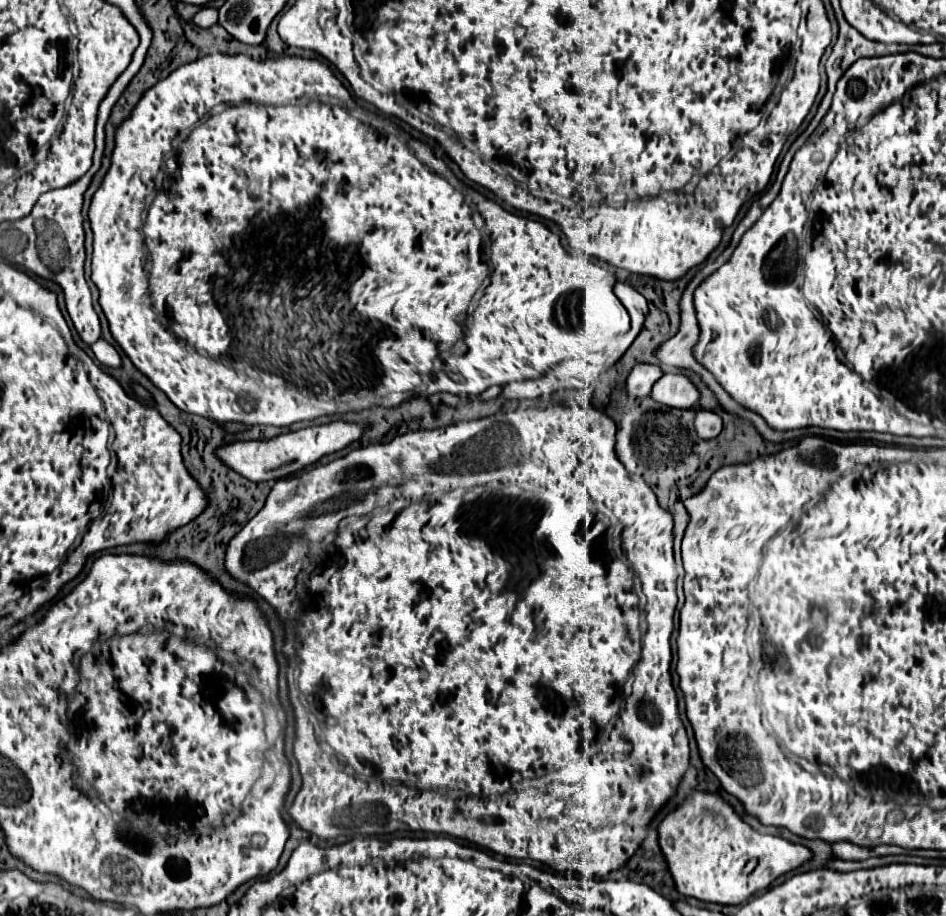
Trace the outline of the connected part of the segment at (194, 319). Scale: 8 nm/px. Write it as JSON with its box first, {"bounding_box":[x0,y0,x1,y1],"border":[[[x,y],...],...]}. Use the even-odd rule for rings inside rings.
{"bounding_box":[89,55,629,427],"border":[[[205,55],[193,63],[181,65],[167,79],[163,79],[161,83],[145,91],[145,95],[133,109],[131,117],[117,129],[111,167],[101,187],[93,195],[93,201],[89,207],[89,221],[95,235],[91,281],[99,289],[99,305],[105,317],[109,319],[109,327],[113,331],[115,341],[129,355],[133,365],[139,371],[143,371],[181,411],[191,415],[201,415],[217,423],[241,421],[245,425],[287,427],[297,421],[313,421],[321,415],[377,407],[379,399],[381,399],[381,405],[391,408],[407,401],[408,398],[433,395],[437,391],[447,391],[453,395],[479,395],[493,385],[507,385],[511,381],[541,377],[549,367],[557,365],[559,361],[579,359],[589,353],[601,351],[615,335],[629,331],[629,313],[613,293],[613,285],[617,283],[617,273],[611,272],[613,265],[603,269],[591,263],[587,259],[591,255],[583,251],[568,252],[569,244],[563,232],[561,235],[551,233],[543,223],[509,213],[499,204],[478,196],[475,191],[471,189],[468,191],[468,187],[449,171],[449,167],[443,163],[443,160],[433,155],[433,151],[427,144],[414,138],[409,139],[409,147],[422,161],[421,163],[409,151],[407,143],[403,143],[399,137],[389,135],[385,131],[379,133],[369,123],[365,123],[363,117],[365,117],[365,111],[353,103],[349,91],[339,83],[339,79],[331,73],[331,69],[319,61],[289,57],[289,55],[271,57],[265,61],[255,61],[249,55],[235,55],[235,57]],[[319,97],[335,97],[337,105],[325,105],[319,101]],[[297,99],[303,99],[305,103],[291,105]],[[217,105],[221,105],[221,109],[217,113],[211,113],[213,107]],[[185,129],[191,129],[189,137],[179,145],[177,155],[167,159],[169,191],[157,193],[148,208],[147,219],[144,221],[141,219],[141,213],[145,209],[145,199],[155,189],[153,181],[159,175],[163,157],[173,151],[173,141]],[[461,189],[476,201],[478,211],[485,218],[484,230],[493,239],[491,269],[481,257],[481,231],[473,225],[473,219],[471,219],[473,209],[465,203],[465,195],[459,191]],[[145,245],[151,255],[149,275],[145,269],[147,257]],[[483,279],[489,279],[489,285],[485,287],[485,295],[481,297],[479,307],[473,313],[465,313],[473,293],[481,287]],[[147,283],[151,289],[157,289],[157,295],[155,295],[157,313],[152,311],[151,307],[143,307],[148,304],[146,303],[148,299],[145,299],[149,293]],[[457,339],[463,339],[465,343],[463,353],[453,353],[453,345]]]}

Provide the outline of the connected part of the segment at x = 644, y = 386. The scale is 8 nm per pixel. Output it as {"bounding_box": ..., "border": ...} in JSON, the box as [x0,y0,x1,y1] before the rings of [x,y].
{"bounding_box":[627,363,663,397],"border":[[[637,363],[627,379],[627,391],[633,397],[647,397],[651,393],[651,387],[655,381],[663,377],[663,371],[659,365],[649,365],[649,363]]]}

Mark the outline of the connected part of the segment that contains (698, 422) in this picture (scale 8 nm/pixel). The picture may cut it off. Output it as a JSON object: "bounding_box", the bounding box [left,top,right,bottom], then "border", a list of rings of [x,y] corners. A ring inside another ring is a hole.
{"bounding_box":[695,409,723,439],"border":[[[699,409],[697,417],[695,417],[695,427],[697,427],[697,435],[701,435],[701,439],[713,439],[721,433],[723,421],[717,413]]]}

